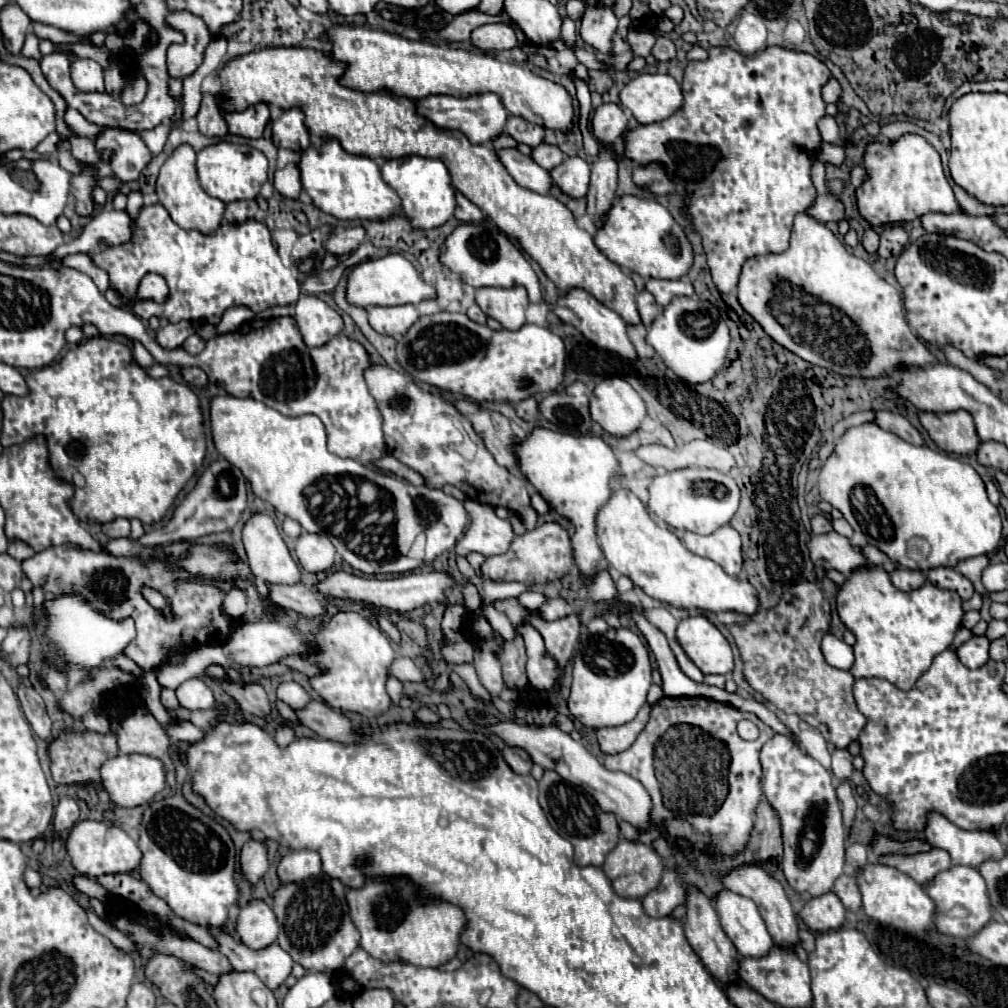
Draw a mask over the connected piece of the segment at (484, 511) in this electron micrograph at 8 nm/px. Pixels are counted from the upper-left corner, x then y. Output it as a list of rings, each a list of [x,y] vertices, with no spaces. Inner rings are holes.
[[[467,499],[465,509],[471,515],[471,523],[463,537],[455,545],[455,553],[467,557],[471,551],[493,557],[509,549],[513,541],[513,529],[507,519],[499,519],[489,505]]]

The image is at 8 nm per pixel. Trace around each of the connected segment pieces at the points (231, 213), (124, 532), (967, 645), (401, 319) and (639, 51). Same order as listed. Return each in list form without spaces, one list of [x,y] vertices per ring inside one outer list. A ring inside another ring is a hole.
[[[251,199],[251,201],[231,201],[227,203],[225,207],[225,221],[229,223],[239,223],[239,221],[245,221],[245,219],[251,219],[255,213],[257,213],[257,203]]]
[[[113,519],[109,523],[103,523],[103,533],[111,539],[117,539],[117,537],[129,537],[131,533],[131,525],[127,519]]]
[[[973,635],[969,641],[965,641],[957,651],[959,661],[969,667],[977,669],[989,661],[989,639],[987,637],[977,637]]]
[[[413,305],[399,307],[369,307],[369,323],[381,335],[403,335],[419,319],[419,311]]]
[[[629,29],[627,43],[631,45],[633,53],[639,57],[647,57],[655,45],[655,33],[649,29]]]

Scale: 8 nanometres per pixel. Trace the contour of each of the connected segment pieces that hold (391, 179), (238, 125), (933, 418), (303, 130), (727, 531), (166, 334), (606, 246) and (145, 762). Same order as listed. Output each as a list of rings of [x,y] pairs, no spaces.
[[[403,157],[391,159],[381,165],[383,181],[401,197],[401,207],[413,229],[435,229],[443,225],[455,209],[455,197],[447,167],[439,159],[423,157]]]
[[[265,103],[251,105],[243,111],[221,111],[231,135],[241,135],[247,139],[259,139],[269,121],[269,107]]]
[[[967,411],[949,413],[919,413],[919,421],[937,443],[939,449],[953,455],[973,455],[979,447],[979,437],[975,433],[973,419]]]
[[[287,109],[273,121],[273,143],[291,151],[301,151],[311,145],[309,129],[305,127],[305,115],[301,109]]]
[[[723,525],[711,535],[697,535],[687,531],[683,535],[683,543],[691,553],[719,563],[727,575],[737,577],[741,573],[741,535],[731,525]]]
[[[181,321],[181,323],[169,323],[167,327],[161,327],[155,333],[155,341],[163,347],[163,349],[177,349],[183,345],[183,341],[193,335],[195,329],[191,325],[191,321]]]
[[[623,195],[607,209],[603,227],[599,227],[595,233],[595,245],[609,261],[619,267],[627,267],[645,279],[679,279],[693,263],[691,243],[669,209],[655,199],[635,195]]]
[[[117,755],[101,765],[99,775],[101,775],[103,789],[109,793],[111,803],[115,803],[117,807],[145,805],[153,799],[155,793],[159,793],[165,787],[163,763],[149,755]]]

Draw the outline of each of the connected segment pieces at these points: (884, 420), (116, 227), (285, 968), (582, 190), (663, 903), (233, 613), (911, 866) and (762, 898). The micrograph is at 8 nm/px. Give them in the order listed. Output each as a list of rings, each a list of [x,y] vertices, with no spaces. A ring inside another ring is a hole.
[[[877,411],[875,423],[881,425],[883,429],[891,431],[891,433],[897,433],[897,435],[903,437],[907,443],[925,445],[921,433],[919,433],[903,415],[895,415],[895,413],[891,413],[891,411]]]
[[[103,209],[91,217],[83,231],[55,249],[55,257],[69,253],[95,253],[105,245],[121,245],[131,237],[131,217],[127,211]]]
[[[207,927],[211,937],[219,943],[219,953],[223,953],[233,969],[237,971],[253,971],[271,991],[275,991],[291,973],[293,959],[277,945],[269,945],[265,949],[253,951],[241,941],[235,941],[229,933],[217,927]]]
[[[565,157],[561,165],[549,171],[551,181],[571,199],[581,199],[587,195],[589,187],[589,163],[579,157]]]
[[[665,871],[659,887],[641,899],[643,909],[649,917],[667,917],[683,901],[683,883],[679,881],[675,871]]]
[[[233,587],[233,589],[227,593],[221,609],[223,609],[223,613],[225,613],[227,617],[231,617],[231,619],[235,619],[235,621],[241,619],[241,617],[245,615],[245,611],[247,611],[247,601],[245,601],[243,591],[241,591],[239,587]]]
[[[933,849],[929,853],[919,853],[915,857],[887,855],[887,857],[879,857],[879,861],[891,867],[897,867],[917,883],[927,883],[931,881],[931,877],[935,877],[935,873],[945,871],[953,865],[951,855],[945,849]]]
[[[743,863],[739,865],[737,869],[729,871],[727,875],[721,877],[723,881],[723,887],[725,889],[731,889],[733,893],[739,893],[743,897],[749,897],[755,901],[755,905],[759,907],[759,913],[769,929],[769,933],[773,935],[775,943],[781,945],[781,947],[789,947],[793,943],[797,943],[797,917],[795,917],[795,911],[791,909],[791,903],[781,887],[781,883],[769,875],[761,865],[757,863]]]

